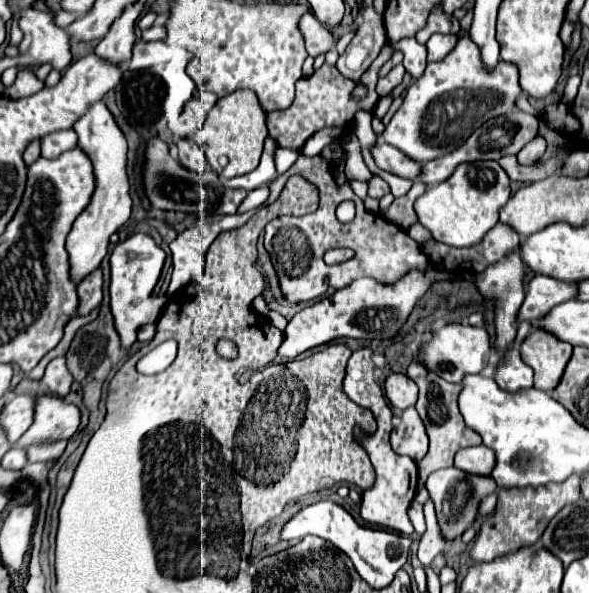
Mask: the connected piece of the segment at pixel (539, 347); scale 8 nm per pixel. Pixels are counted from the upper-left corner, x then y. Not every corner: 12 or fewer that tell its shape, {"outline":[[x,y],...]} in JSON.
{"outline":[[535,327],[521,359],[535,387],[553,391],[573,346]]}

